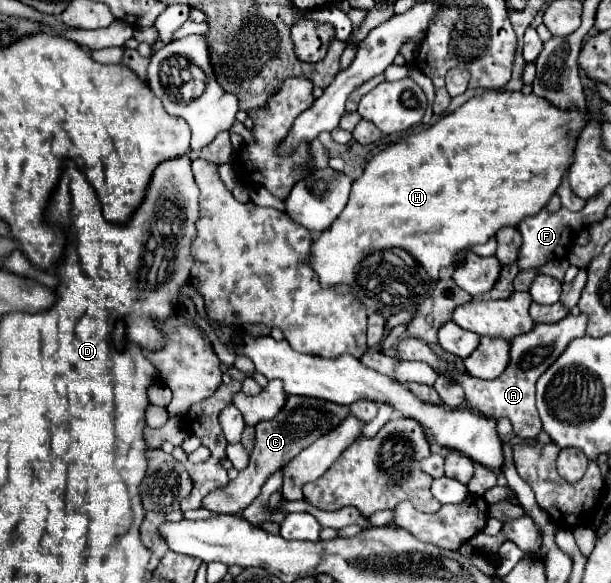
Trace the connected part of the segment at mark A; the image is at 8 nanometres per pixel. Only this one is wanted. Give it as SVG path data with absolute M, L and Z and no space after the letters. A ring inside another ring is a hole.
M581 312L577 316L569 314L555 324L537 324L533 332L527 332L525 336L517 336L517 340L513 340L513 344L511 344L509 368L497 380L477 380L475 376L457 372L453 364L443 362L437 354L433 354L433 350L425 342L421 342L417 338L401 340L399 348L397 348L397 358L385 356L383 352L377 352L377 350L369 350L361 358L361 362L365 366L381 372L381 374L387 374L387 376L393 376L393 370L395 370L399 360L419 360L419 362L427 362L433 368L441 368L463 386L465 396L467 396L467 404L471 410L475 410L483 416L509 418L515 436L519 436L523 440L531 440L531 438L537 438L537 434L541 432L541 422L539 422L537 408L535 408L535 382L565 352L565 348L569 346L571 340L585 336L585 326L587 326L587 314Z

